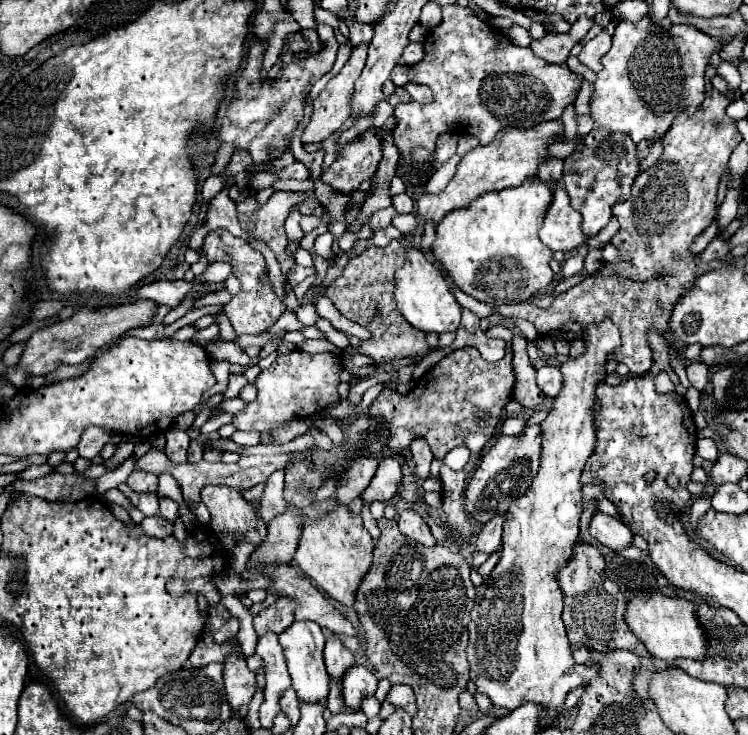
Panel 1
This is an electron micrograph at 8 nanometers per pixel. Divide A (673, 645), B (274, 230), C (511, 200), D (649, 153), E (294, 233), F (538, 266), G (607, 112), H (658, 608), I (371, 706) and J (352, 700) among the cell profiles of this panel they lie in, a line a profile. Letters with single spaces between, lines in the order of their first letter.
A H
B
C F
D
E
G
I
J

